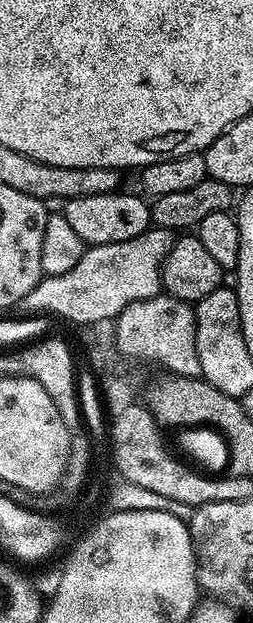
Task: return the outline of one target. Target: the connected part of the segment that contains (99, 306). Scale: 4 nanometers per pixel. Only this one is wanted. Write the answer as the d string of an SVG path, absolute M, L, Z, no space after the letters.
M152 226L137 234L137 238L129 238L125 242L92 244L69 274L44 276L33 290L29 290L22 307L31 314L72 320L75 326L93 326L89 324L99 324L102 320L114 321L125 306L160 295L163 260L169 254L172 243L172 229Z

